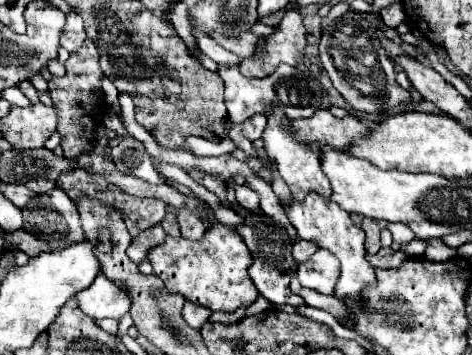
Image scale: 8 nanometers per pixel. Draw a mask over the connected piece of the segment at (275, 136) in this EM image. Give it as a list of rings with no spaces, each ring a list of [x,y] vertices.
[[[273,108],[271,112],[267,112],[267,118],[269,118],[269,120],[267,120],[267,128],[263,130],[263,142],[265,142],[263,148],[265,148],[265,152],[269,154],[269,158],[277,164],[277,170],[279,170],[279,174],[283,176],[285,184],[289,186],[293,198],[295,198],[297,202],[303,202],[309,192],[317,192],[317,194],[321,194],[325,200],[329,200],[329,196],[331,196],[331,184],[329,184],[327,176],[325,176],[323,170],[321,170],[321,160],[317,158],[319,152],[317,152],[313,146],[297,144],[297,142],[295,142],[293,134],[291,134],[291,128],[289,128],[289,124],[287,124],[289,120],[287,120],[287,116],[285,116],[283,110]]]

